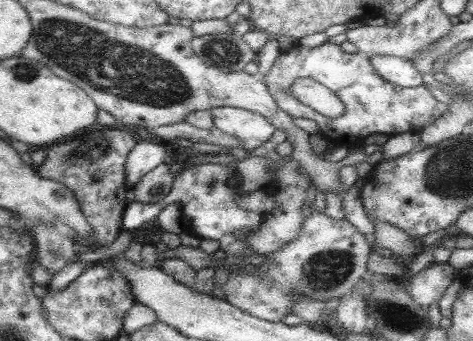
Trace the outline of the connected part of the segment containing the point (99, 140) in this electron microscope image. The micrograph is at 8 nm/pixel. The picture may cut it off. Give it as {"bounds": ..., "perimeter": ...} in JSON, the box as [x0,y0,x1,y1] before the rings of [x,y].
{"bounds":[34,122,138,250],"perimeter":[[[95,122],[88,130],[72,134],[64,144],[54,144],[46,150],[46,160],[34,168],[40,178],[58,182],[70,190],[78,203],[80,216],[90,228],[90,239],[78,239],[70,230],[70,240],[82,249],[94,250],[110,244],[122,232],[122,211],[127,206],[125,194],[128,186],[124,180],[124,164],[138,138],[116,126],[100,126]]]}

